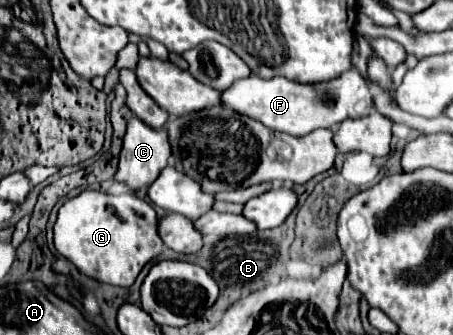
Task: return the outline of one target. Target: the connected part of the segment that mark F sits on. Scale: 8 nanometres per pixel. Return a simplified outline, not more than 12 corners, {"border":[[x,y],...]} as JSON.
{"border":[[357,69],[301,85],[249,75],[221,101],[269,129],[307,135],[373,111]]}

